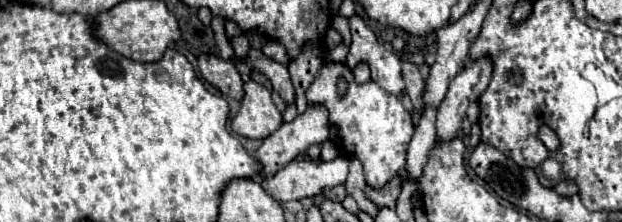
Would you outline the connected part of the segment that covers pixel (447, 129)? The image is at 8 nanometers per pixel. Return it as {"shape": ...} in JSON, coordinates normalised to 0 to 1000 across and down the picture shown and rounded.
{"shape":[[[783,257],[754,275],[748,311],[725,365],[712,464],[703,491],[703,617],[706,644],[741,617],[741,554],[751,473],[767,455],[789,356],[789,275]]]}

